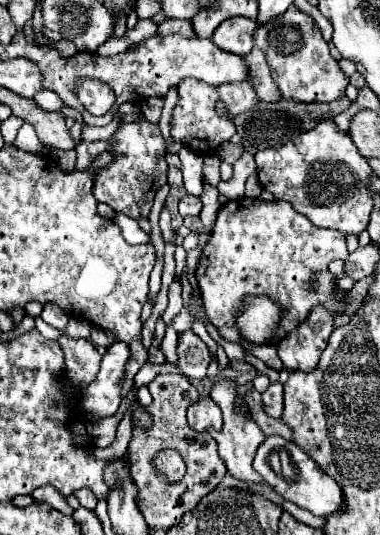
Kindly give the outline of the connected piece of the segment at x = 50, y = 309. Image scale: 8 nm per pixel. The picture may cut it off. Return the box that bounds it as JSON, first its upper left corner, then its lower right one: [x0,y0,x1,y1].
[44,303,68,329]

